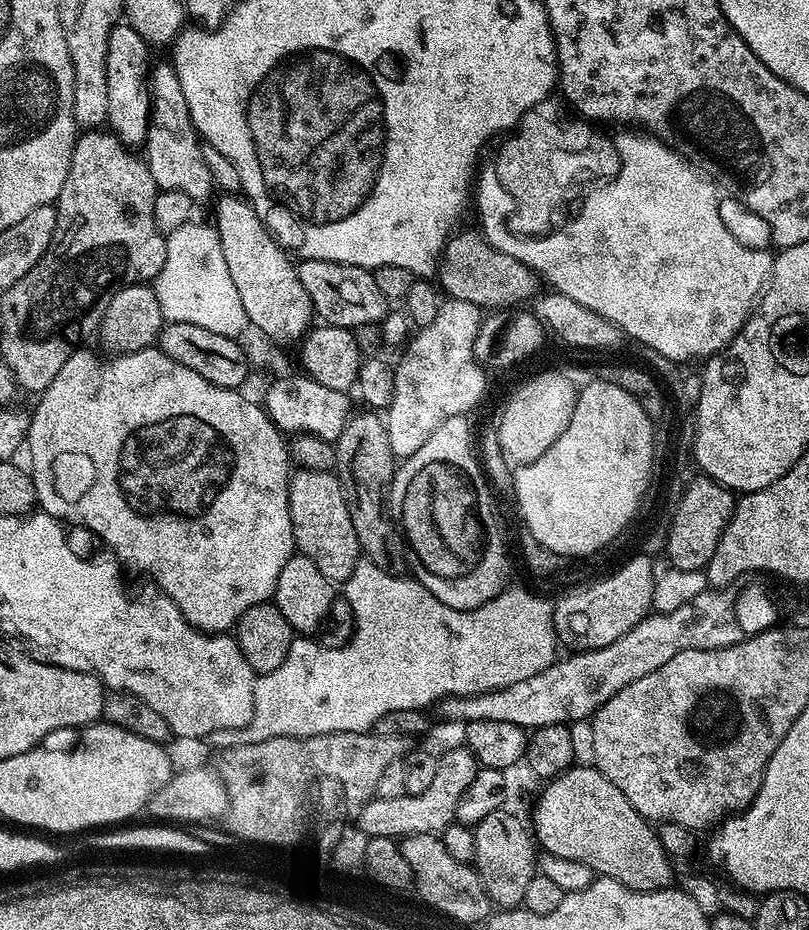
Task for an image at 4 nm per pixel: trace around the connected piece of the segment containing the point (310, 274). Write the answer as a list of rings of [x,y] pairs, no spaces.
[[[301,259],[296,264],[296,273],[298,282],[302,282],[306,294],[310,294],[313,313],[319,319],[321,316],[324,324],[361,330],[367,324],[379,325],[389,315],[390,301],[382,294],[382,290],[378,290],[378,282],[374,282],[369,269],[353,264]]]

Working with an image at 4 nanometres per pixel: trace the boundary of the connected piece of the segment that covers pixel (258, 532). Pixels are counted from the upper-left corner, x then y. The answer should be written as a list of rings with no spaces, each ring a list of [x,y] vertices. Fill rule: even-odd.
[[[88,346],[81,347],[74,354],[70,354],[70,358],[66,358],[66,366],[62,366],[62,370],[58,370],[58,375],[54,378],[54,382],[50,382],[50,386],[46,386],[44,392],[39,393],[36,409],[31,409],[30,419],[28,422],[28,438],[26,441],[26,453],[28,452],[28,460],[32,463],[30,467],[30,475],[34,482],[34,490],[36,491],[36,503],[39,511],[45,512],[47,516],[53,516],[55,520],[67,522],[69,525],[77,524],[80,528],[89,528],[96,536],[101,536],[106,543],[112,547],[111,555],[117,561],[129,564],[132,568],[137,568],[140,572],[145,572],[150,579],[153,580],[155,587],[163,592],[174,602],[174,606],[178,606],[178,610],[182,610],[182,614],[186,618],[186,622],[190,622],[199,632],[209,634],[224,634],[229,630],[235,629],[236,624],[242,618],[242,614],[246,610],[250,610],[250,606],[255,604],[269,603],[275,597],[276,587],[278,586],[278,574],[282,574],[282,566],[286,566],[286,562],[294,555],[296,539],[292,533],[292,523],[290,522],[290,502],[288,501],[288,481],[290,479],[290,448],[285,442],[285,433],[277,428],[276,423],[268,417],[268,413],[264,411],[259,403],[256,404],[252,400],[247,400],[243,395],[243,391],[234,388],[223,388],[222,386],[214,386],[214,382],[206,382],[206,378],[202,378],[202,374],[194,374],[194,370],[189,370],[187,366],[181,366],[179,362],[174,362],[174,358],[170,358],[165,352],[160,351],[159,347],[143,348],[137,352],[125,352],[123,354],[113,355],[112,360],[103,360],[96,352],[91,352]]]

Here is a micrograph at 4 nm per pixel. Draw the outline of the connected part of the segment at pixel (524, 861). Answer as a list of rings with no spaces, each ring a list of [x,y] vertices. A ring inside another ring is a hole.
[[[508,811],[486,814],[482,822],[474,825],[474,867],[484,879],[493,905],[500,910],[521,907],[526,898],[526,889],[530,886],[530,878],[538,875],[538,845],[533,833],[525,821],[523,824],[514,813]]]

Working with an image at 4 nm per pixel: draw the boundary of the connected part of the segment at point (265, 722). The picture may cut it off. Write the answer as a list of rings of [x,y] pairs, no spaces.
[[[360,559],[354,566],[354,574],[350,574],[350,578],[343,581],[342,584],[342,595],[347,598],[354,610],[354,634],[350,638],[350,642],[346,642],[346,646],[328,648],[316,638],[293,639],[290,654],[286,654],[282,666],[278,666],[278,670],[270,670],[257,675],[256,685],[254,686],[254,714],[250,718],[250,722],[246,722],[246,726],[241,728],[214,730],[214,734],[207,736],[206,744],[216,748],[215,750],[223,750],[234,746],[250,746],[254,742],[266,742],[270,738],[282,738],[283,736],[317,736],[318,734],[334,734],[335,732],[370,732],[375,729],[376,724],[382,717],[390,714],[390,710],[414,710],[415,708],[428,710],[431,709],[432,703],[433,707],[447,696],[477,696],[494,690],[502,690],[506,686],[514,686],[516,682],[522,682],[522,678],[534,678],[534,674],[546,670],[557,659],[556,648],[558,649],[558,641],[556,639],[556,627],[552,621],[553,601],[551,599],[547,600],[544,596],[535,596],[534,593],[527,592],[524,588],[508,586],[505,587],[504,591],[498,593],[493,600],[478,606],[474,610],[458,610],[446,606],[446,602],[434,598],[434,594],[430,594],[430,590],[426,590],[426,586],[422,586],[411,575],[400,575],[404,574],[397,574],[395,571],[378,566],[373,560]]]

